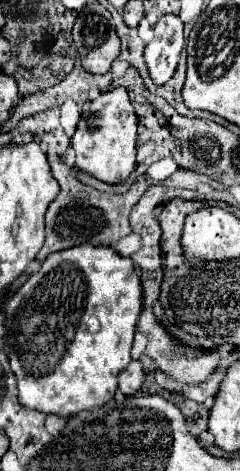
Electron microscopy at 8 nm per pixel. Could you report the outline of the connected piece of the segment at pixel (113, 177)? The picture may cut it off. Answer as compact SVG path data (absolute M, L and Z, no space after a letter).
M114 88L112 92L100 94L98 100L90 104L90 118L80 118L78 130L72 138L72 148L76 150L76 168L108 184L126 182L136 166L136 128L138 118L128 100L126 88Z

